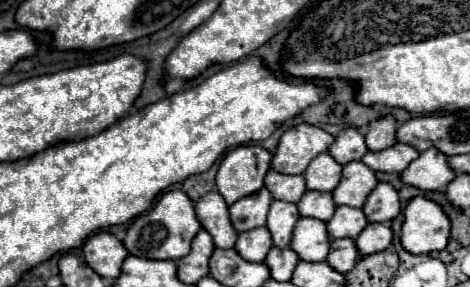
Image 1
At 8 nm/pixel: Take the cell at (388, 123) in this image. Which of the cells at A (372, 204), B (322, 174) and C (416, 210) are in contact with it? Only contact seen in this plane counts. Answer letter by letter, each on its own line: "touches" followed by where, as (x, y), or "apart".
A: apart
B: apart
C: apart

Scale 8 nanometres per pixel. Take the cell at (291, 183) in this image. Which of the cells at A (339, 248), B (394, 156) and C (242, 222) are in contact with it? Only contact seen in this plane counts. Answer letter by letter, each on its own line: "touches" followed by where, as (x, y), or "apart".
A: apart
B: apart
C: touches (269, 192)

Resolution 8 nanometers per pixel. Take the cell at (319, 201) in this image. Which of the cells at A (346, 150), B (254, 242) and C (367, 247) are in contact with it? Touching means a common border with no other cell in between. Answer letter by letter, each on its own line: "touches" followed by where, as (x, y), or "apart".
A: apart
B: apart
C: apart

